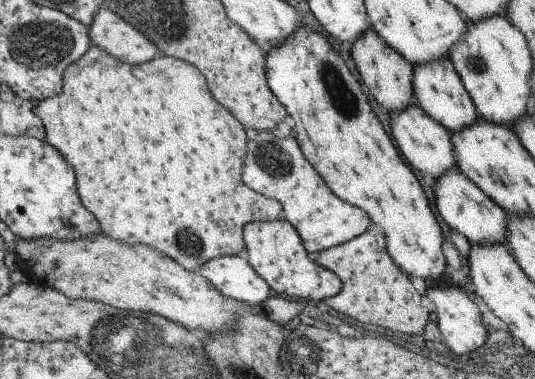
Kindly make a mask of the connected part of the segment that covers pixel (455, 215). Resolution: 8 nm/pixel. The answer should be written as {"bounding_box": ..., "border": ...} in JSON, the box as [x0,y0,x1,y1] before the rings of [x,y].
{"bounding_box":[434,166,506,245],"border":[[[455,166],[441,173],[434,182],[435,206],[439,216],[450,229],[465,236],[469,245],[483,243],[505,243],[506,214],[472,180]]]}

